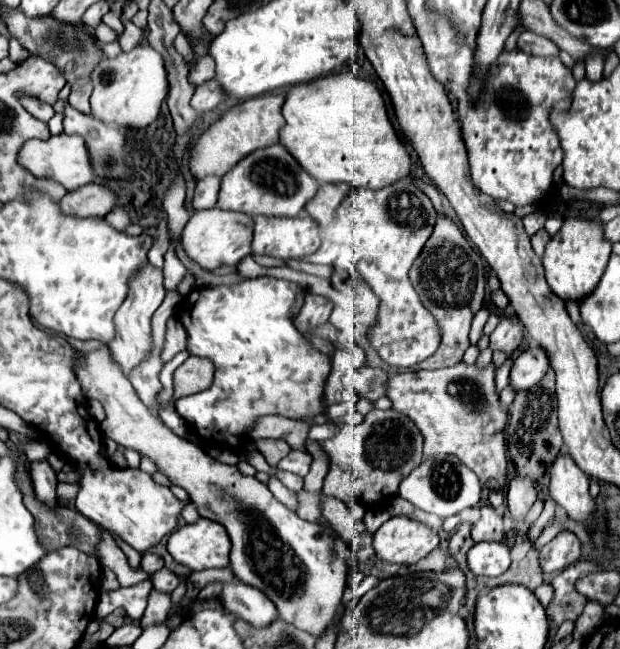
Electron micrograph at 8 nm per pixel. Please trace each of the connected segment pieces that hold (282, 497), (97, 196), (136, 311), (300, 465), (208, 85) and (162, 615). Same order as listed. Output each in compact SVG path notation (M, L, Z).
M271 474L267 486L269 486L269 490L273 492L273 496L275 496L279 502L283 502L283 504L289 506L291 510L295 510L295 494L293 494L291 490L287 490L287 488L277 480L277 476Z
M87 184L79 190L67 192L67 196L61 200L63 212L77 216L77 218L89 218L89 216L107 216L113 208L117 208L119 196L101 184Z
M147 266L147 270L141 270L133 280L131 280L131 290L127 294L127 300L123 302L119 314L115 314L115 326L117 326L117 336L113 342L109 342L109 352L113 362L123 370L123 374L129 378L131 372L149 358L153 350L153 340L151 340L151 316L153 312L161 306L165 298L165 288L163 288L163 272Z
M291 450L281 462L277 462L275 470L287 470L287 472L305 476L310 470L311 462L312 457L305 450Z
M207 80L195 88L195 94L191 98L191 106L199 114L203 114L203 112L213 110L221 100L223 100L223 96L219 94L219 84L215 80Z
M151 588L149 592L149 602L147 602L147 610L141 618L141 626L149 626L149 624L161 624L165 622L169 610L171 610L171 594L169 592L159 592L155 588Z

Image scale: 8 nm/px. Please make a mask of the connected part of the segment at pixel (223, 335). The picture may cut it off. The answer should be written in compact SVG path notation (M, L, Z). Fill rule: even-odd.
M255 278L241 280L231 286L213 286L213 288L197 288L181 304L181 322L187 322L187 352L193 356L209 358L215 364L215 378L209 390L191 394L187 398L175 400L175 408L181 418L187 420L191 430L199 438L221 438L217 442L229 442L229 446L237 446L241 436L253 426L259 416L281 414L287 418L303 418L317 416L325 412L321 404L323 384L332 368L331 359L317 352L307 340L299 336L291 322L291 310L297 300L299 286L295 282L277 280L277 278Z

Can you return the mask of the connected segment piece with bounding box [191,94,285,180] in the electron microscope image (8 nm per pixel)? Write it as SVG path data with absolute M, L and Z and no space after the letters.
M265 94L245 100L227 110L217 122L213 122L203 132L203 136L191 150L191 174L197 180L207 174L223 176L247 154L279 142L279 128L283 126L283 114L281 114L283 102L285 102L283 94Z

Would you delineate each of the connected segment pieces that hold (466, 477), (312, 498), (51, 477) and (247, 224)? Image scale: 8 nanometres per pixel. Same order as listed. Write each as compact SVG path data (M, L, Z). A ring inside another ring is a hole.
M437 454L433 458L423 460L409 476L405 476L399 484L399 496L417 506L423 512L437 514L439 518L449 518L465 508L473 508L481 500L481 480L479 476L467 468L457 456Z
M301 490L301 492L297 492L297 502L299 502L299 506L297 506L295 512L297 512L299 518L315 522L321 516L321 512L319 512L319 496L317 494Z
M39 460L39 462L31 462L31 480L35 486L35 494L41 502L47 502L49 506L57 506L57 498L55 498L55 486L57 486L57 478L53 468L49 466L47 460Z
M219 208L199 210L191 214L185 230L183 230L183 250L199 262L199 266L207 270L215 270L219 266L237 266L245 256L251 256L251 240L253 240L253 218L243 212L225 212Z

